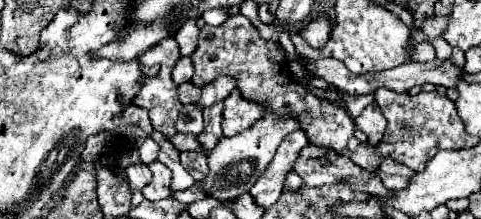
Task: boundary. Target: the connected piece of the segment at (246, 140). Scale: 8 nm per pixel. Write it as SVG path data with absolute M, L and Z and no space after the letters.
M270 113L256 121L256 125L248 127L244 133L238 133L236 137L222 137L218 145L208 153L208 165L210 173L204 177L206 191L218 199L234 199L252 189L252 185L260 179L268 163L272 161L280 141L288 135L300 129L300 121L296 117L272 117Z

